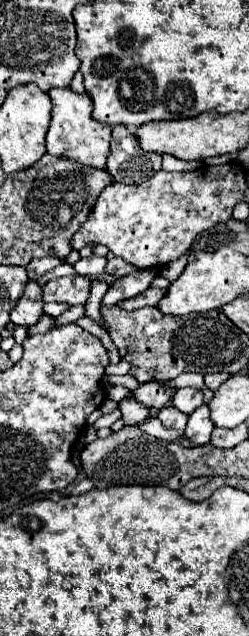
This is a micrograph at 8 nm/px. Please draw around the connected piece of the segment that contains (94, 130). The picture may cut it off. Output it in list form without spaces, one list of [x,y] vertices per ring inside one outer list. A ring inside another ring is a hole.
[[[69,86],[67,88],[51,88],[49,90],[53,102],[53,118],[47,132],[47,152],[55,156],[69,156],[87,166],[105,168],[105,160],[109,156],[109,138],[111,126],[99,124],[91,118],[93,100],[87,92],[77,94]]]

